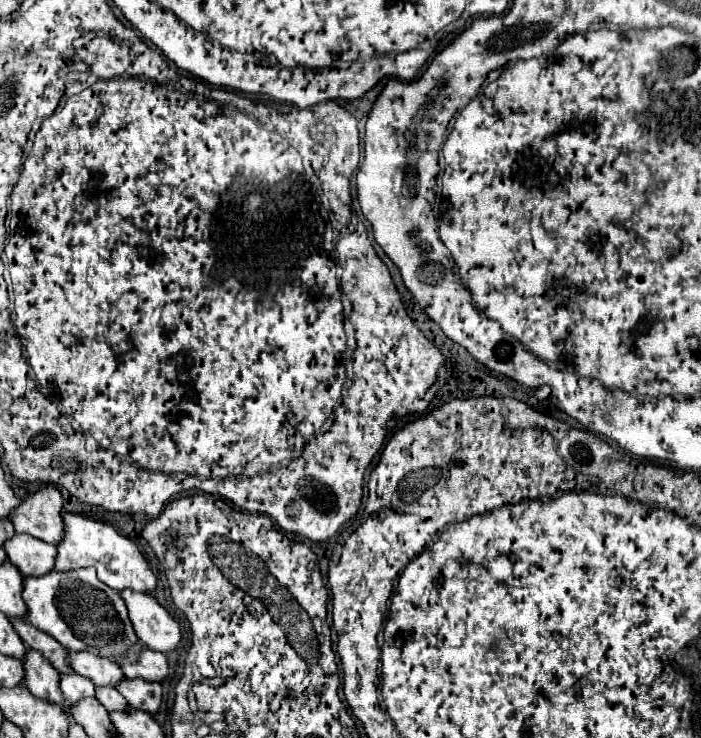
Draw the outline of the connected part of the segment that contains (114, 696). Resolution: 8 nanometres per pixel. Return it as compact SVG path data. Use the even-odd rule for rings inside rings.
M97 688L97 700L109 710L109 712L125 712L129 708L127 700L115 690L115 688Z

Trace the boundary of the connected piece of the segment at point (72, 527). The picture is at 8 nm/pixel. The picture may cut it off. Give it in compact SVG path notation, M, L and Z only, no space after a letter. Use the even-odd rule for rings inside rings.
M65 512L63 518L65 518L65 536L57 544L55 570L69 572L69 570L93 566L97 570L97 578L117 592L131 588L135 592L145 592L155 596L157 576L153 574L145 556L139 552L137 544L131 538L119 534L115 528L97 522L93 518L83 518L79 514L69 514L69 512Z

